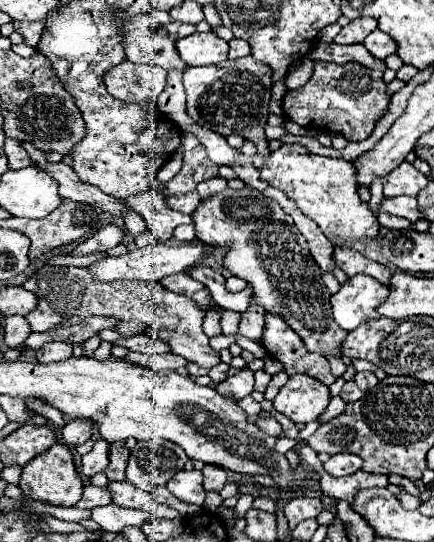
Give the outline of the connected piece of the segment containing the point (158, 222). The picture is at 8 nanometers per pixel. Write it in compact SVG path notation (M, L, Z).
M156 179L152 183L152 187L146 191L146 193L140 193L140 195L134 195L130 199L126 199L126 203L144 217L146 225L150 231L154 231L156 239L158 241L170 241L172 239L172 233L178 225L188 225L192 223L192 217L190 215L184 215L180 211L174 211L174 209L168 209L166 205L166 197L160 197L156 193L160 181Z

